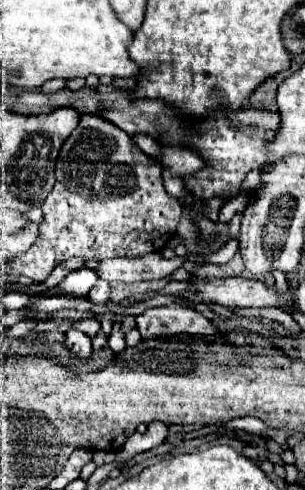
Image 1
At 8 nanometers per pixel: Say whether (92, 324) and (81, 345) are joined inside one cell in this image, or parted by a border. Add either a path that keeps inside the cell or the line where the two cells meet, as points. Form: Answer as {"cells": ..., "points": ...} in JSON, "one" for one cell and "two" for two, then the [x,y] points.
{"cells":"two","points":[[71,328],[84,332],[85,334],[88,334],[91,337]]}

